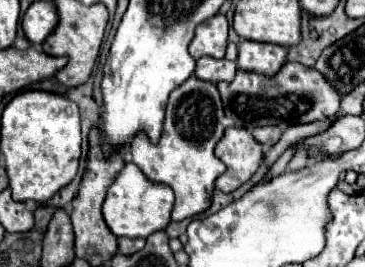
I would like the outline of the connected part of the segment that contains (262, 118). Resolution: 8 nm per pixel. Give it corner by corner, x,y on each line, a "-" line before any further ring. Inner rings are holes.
284,62
276,76
260,76
258,72
238,68
232,82
218,82
216,88
220,92
226,116
234,120
234,126
246,130
268,124
288,128
296,124
324,120
338,112
342,100
340,92
336,92
332,84
328,84
328,80
320,76
320,72
316,72
314,68
306,68
298,62

